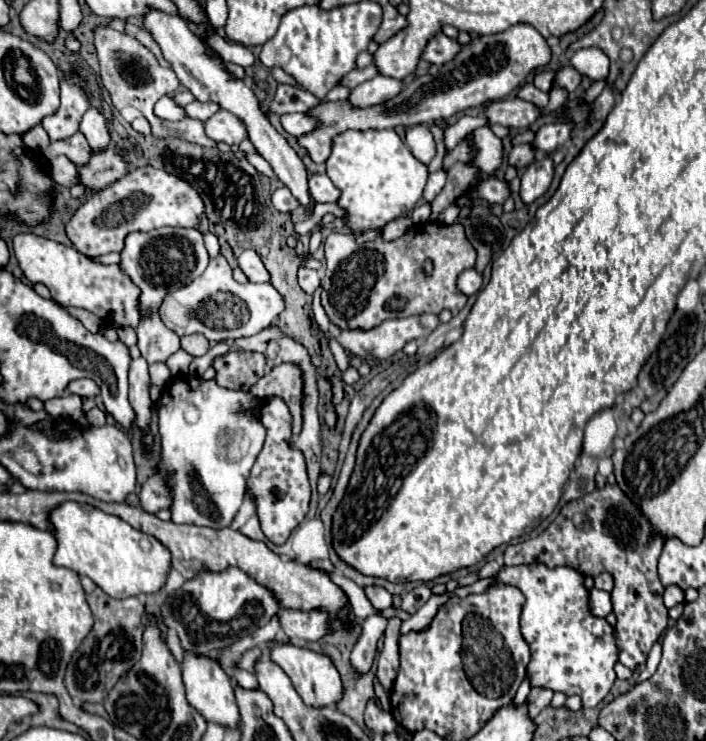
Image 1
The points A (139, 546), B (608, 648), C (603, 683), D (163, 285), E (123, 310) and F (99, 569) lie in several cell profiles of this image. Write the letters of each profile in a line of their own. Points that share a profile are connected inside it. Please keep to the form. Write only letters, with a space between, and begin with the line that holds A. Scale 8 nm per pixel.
A F
B C
D
E

